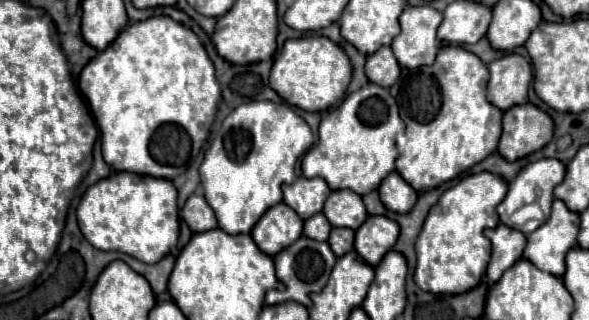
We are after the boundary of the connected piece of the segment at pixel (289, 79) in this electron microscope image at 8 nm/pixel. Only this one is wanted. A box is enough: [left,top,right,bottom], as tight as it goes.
[270,36,352,112]

